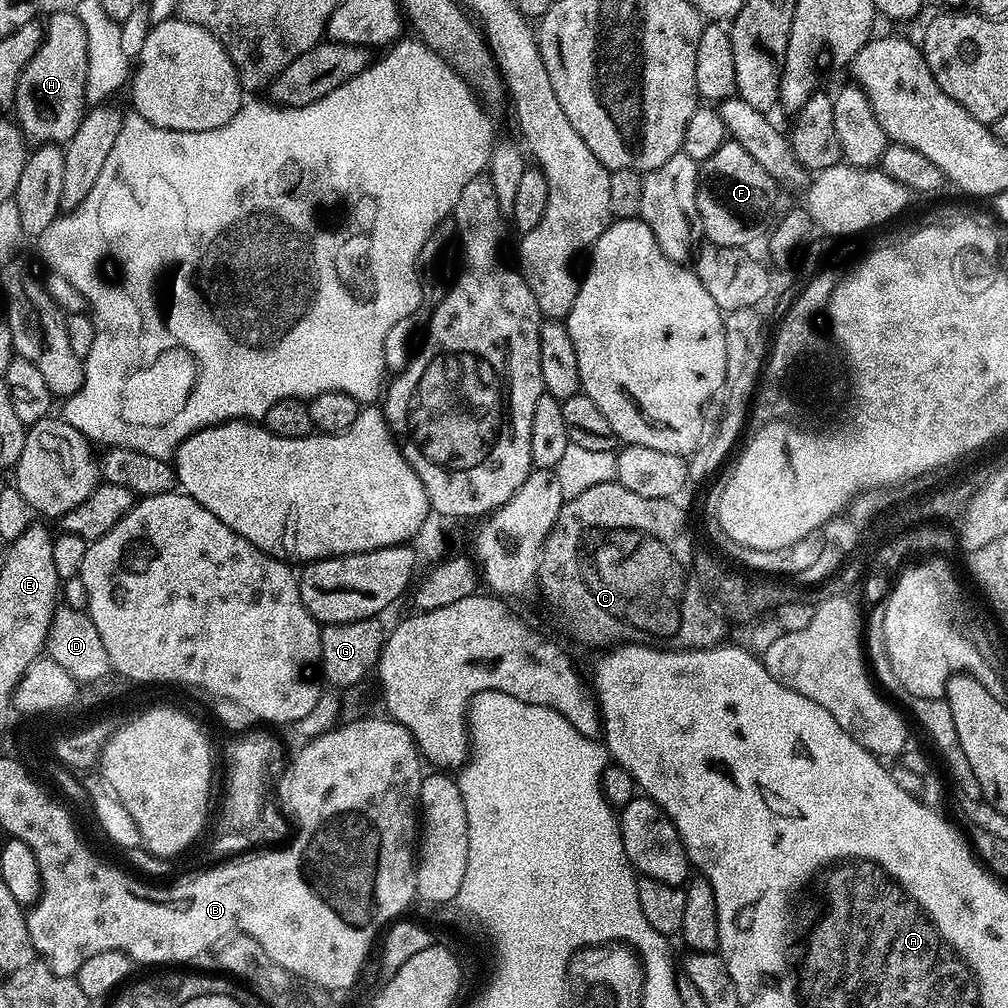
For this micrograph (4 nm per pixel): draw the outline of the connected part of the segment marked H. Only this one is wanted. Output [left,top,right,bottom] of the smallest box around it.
[14,11,86,145]

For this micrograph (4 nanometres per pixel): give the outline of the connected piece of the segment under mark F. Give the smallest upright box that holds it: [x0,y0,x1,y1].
[696,139,778,248]

